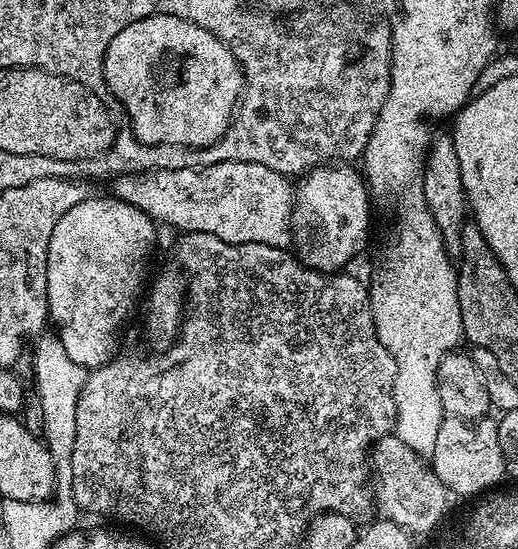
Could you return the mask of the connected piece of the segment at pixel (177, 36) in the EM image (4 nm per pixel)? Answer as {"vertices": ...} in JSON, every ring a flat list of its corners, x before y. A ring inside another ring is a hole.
{"vertices":[[149,16,148,18,140,18,140,22,132,22,128,26,124,26,124,30,125,32,164,32,164,40,168,42,168,48,164,48,164,50,168,50,168,52,166,52,166,54,168,54,168,62,166,62,166,64,160,62,160,72,152,74,152,76,156,76,156,78,152,78,152,84,154,84,154,86,152,86,152,96,146,96,146,88,144,88,144,94,138,92,138,90,142,90,142,88,138,88,138,76,136,76,136,74,134,74,134,76,132,76,132,74,128,74,128,76,124,74,124,72,126,72,124,66,128,66,128,72,132,72,132,70,130,70,130,58,124,58,124,54,120,54,120,56,116,54,116,56,112,58,112,60,114,60,114,74,112,74,114,78,110,78,110,88,114,88,114,92,118,92,118,96,122,96,122,100,126,100,126,108,130,108,130,116,134,116,134,128,138,128,138,136,142,136,142,144,175,144,176,146,182,147,204,148,216,143,216,141,226,133,226,127,229,126,231,120,234,118,244,83,242,79,242,67,238,65,238,59,230,53,230,47,226,45,219,36,214,36,208,30,204,30,200,26,196,26,192,22,188,22,179,16]]}

